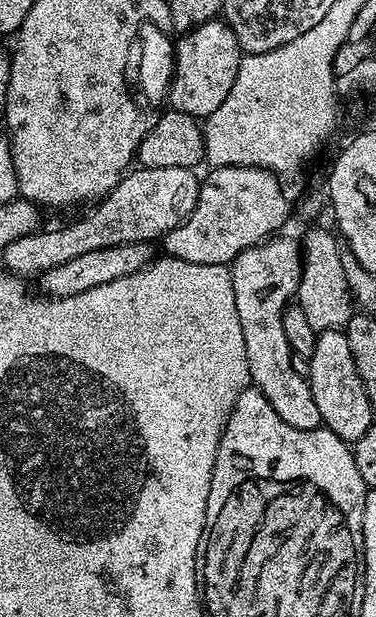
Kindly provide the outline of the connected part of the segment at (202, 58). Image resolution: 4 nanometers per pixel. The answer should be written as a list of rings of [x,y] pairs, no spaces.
[[[215,18],[199,25],[194,31],[182,34],[176,40],[175,48],[176,63],[173,69],[172,82],[168,88],[168,106],[179,113],[192,115],[198,121],[204,121],[209,118],[211,113],[215,113],[215,109],[219,109],[219,105],[223,105],[227,93],[231,93],[231,85],[235,85],[235,73],[239,73],[242,56],[239,43],[229,25],[220,18]]]

